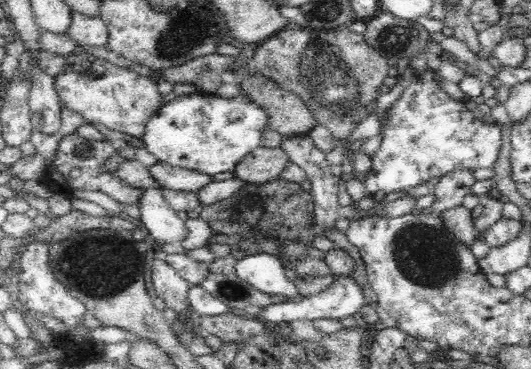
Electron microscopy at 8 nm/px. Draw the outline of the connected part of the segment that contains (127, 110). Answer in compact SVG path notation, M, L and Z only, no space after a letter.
M85 52L67 57L65 69L54 77L54 86L64 108L78 112L91 124L101 122L135 138L144 136L147 122L163 105L157 83L151 78Z

